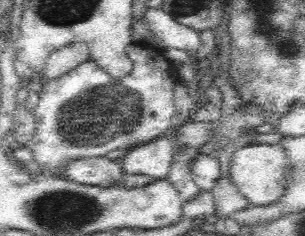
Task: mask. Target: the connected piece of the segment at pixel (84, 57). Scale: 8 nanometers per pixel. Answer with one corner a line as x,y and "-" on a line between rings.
84,42
66,44
64,48
58,48
56,52
50,54
50,58
44,66
44,72
42,72
42,82
56,80
88,60
90,60
90,48

